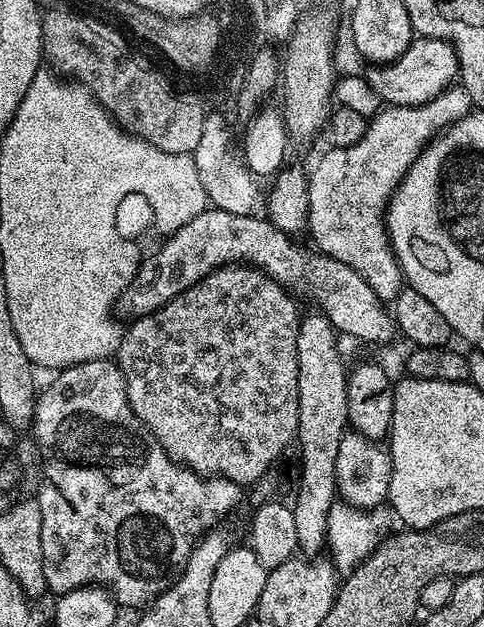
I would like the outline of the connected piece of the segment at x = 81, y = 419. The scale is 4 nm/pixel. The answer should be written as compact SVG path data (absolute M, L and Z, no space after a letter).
M114 360L86 361L80 365L70 365L68 369L58 370L54 374L51 386L40 392L35 398L35 445L39 448L39 457L43 460L43 482L39 485L37 498L41 507L41 549L44 552L43 573L47 589L55 595L62 595L81 589L84 585L106 587L120 606L138 610L155 600L171 586L172 578L180 572L181 563L186 562L193 546L208 531L214 530L218 521L223 521L239 505L245 493L244 486L233 483L224 477L200 477L191 469L177 465L170 455L159 445L159 440L139 424L139 417L127 398L127 380Z

